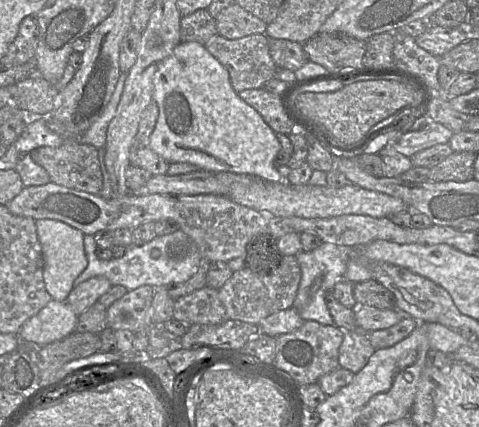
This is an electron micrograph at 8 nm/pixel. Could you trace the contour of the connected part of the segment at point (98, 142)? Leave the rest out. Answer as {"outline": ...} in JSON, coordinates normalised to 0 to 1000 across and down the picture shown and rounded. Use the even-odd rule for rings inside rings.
{"outline":[[[253,169],[238,218],[217,262],[192,295],[167,319],[167,333],[192,340],[203,349],[219,344],[225,295],[242,267],[263,183],[265,171]]]}

